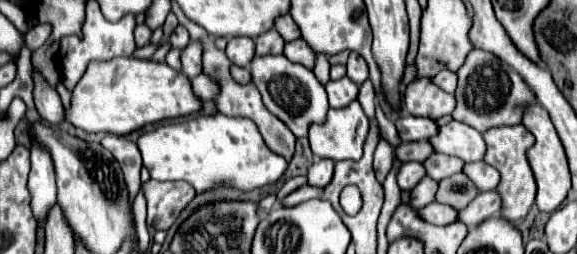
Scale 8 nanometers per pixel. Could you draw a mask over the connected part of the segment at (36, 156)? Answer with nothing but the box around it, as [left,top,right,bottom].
[29,141,57,221]

